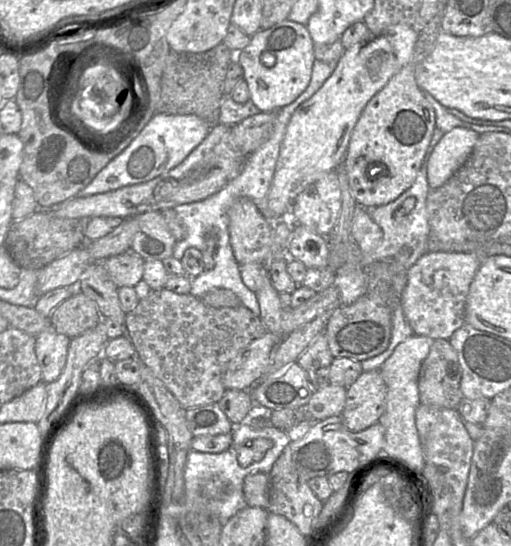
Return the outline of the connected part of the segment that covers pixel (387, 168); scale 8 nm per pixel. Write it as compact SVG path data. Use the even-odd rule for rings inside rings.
M408 64L368 101L352 130L343 169L355 201L365 208L381 206L394 201L410 188L421 167L435 128L435 111L416 83L414 66Z

